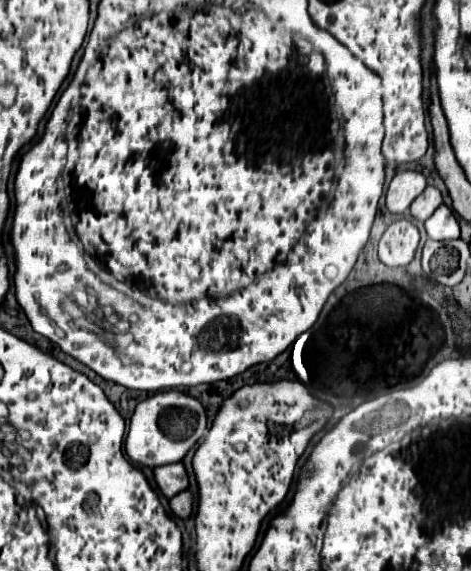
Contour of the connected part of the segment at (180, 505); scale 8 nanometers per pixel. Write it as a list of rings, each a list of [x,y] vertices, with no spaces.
[[[181,491],[169,503],[171,503],[171,509],[173,509],[173,513],[177,517],[187,519],[191,515],[191,511],[193,511],[193,493],[191,491]]]

